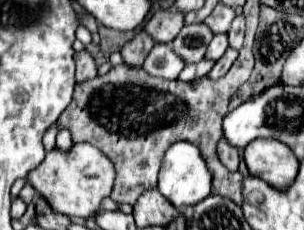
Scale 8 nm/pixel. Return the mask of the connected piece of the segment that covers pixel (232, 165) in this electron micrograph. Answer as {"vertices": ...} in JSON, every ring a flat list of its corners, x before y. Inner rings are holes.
{"vertices":[[224,138,218,142,218,156,220,156,222,164,224,164,230,172,236,172,236,170,238,170,238,164,240,164,240,154,238,154,238,148,230,146]]}

